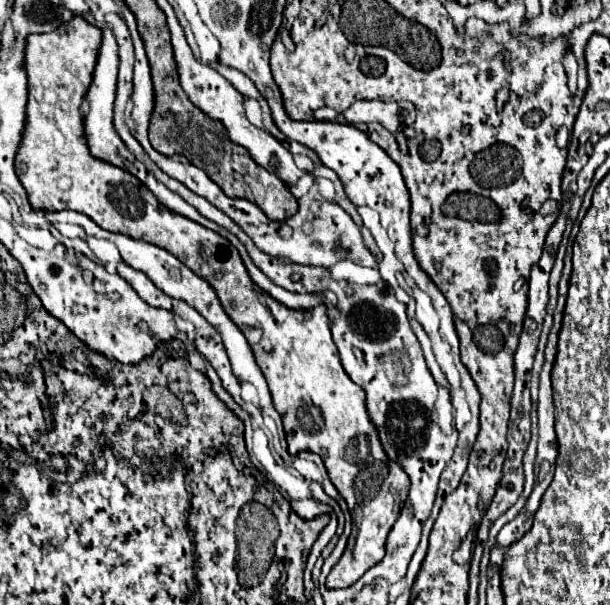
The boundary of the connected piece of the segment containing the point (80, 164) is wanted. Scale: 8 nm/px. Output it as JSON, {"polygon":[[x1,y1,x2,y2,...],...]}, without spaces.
{"polygon":[[72,17,72,21,60,25,60,29,52,33,28,35,26,49,24,49,24,67,28,73,28,109,26,109,28,117,26,117,20,149,16,151,16,175,20,177,20,183,26,189,28,201,34,209,80,211,106,231,124,233,132,239,144,239,152,245,158,245,170,251,188,269,192,269,198,277,206,279,214,287,226,315,238,325,238,329,248,339,254,351,256,363,268,381,274,409,280,413,282,423,284,423,290,455,296,455,300,451,318,453,326,465,330,481,348,503,348,509,352,515,352,533,348,537,346,551,328,573,326,585,330,589,350,587,384,557,388,531,398,519,400,509,404,507,404,501,408,497,408,489,410,489,408,475,404,473,404,469,400,469,396,461,390,461,388,455,384,453,376,427,372,425,372,419,368,417,364,389,360,389,360,385,356,385,342,369,338,349,330,335,330,319,326,315,326,307,316,305,304,311,294,311,294,309,284,307,282,303,278,303,276,299,272,299,270,295,266,295,254,285,236,247,232,247,228,239,198,225,196,221,190,221,178,213,172,213,168,207,158,203,158,199,140,179,136,179,134,175,130,175,128,171,120,167,114,167,90,155,88,143,84,137,84,121,80,115,80,103,84,101,88,85,92,81,92,71,96,65,100,41,102,41,100,29,86,23,82,17]]}

